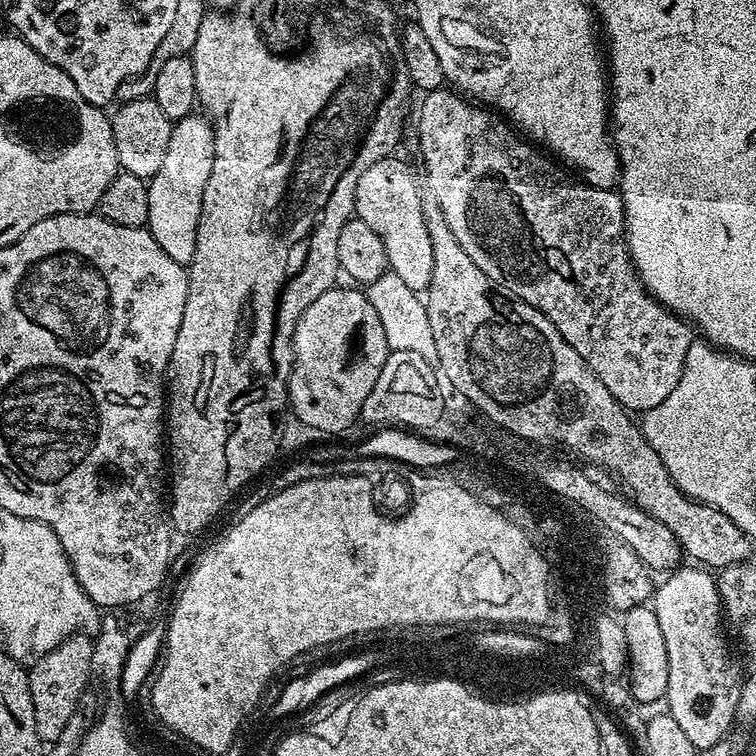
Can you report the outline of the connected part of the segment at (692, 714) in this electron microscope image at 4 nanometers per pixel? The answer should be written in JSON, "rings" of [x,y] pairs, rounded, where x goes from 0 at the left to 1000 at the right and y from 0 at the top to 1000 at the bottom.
{"rings":[[[901,749],[893,753],[880,766],[885,767],[866,779],[860,803],[869,812],[872,832],[881,849],[885,886],[881,940],[925,992],[944,987],[964,972],[974,952],[981,888],[972,870],[963,868],[947,762],[930,750],[915,750],[921,751]]]}

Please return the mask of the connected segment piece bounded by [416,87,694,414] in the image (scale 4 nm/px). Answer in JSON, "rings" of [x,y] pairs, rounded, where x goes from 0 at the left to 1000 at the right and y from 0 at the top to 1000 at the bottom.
{"rings":[[[591,115],[565,123],[560,131],[561,134],[556,138],[556,155],[550,159],[550,175],[556,179],[556,201],[561,205],[561,228],[566,231],[565,253],[574,262],[579,262],[585,288],[590,288],[590,299],[595,299],[595,310],[601,310],[606,325],[611,325],[611,331],[616,331],[616,336],[622,336],[622,347],[627,347],[627,352],[632,352],[632,357],[638,357],[638,362],[643,362],[643,368],[652,378],[660,385],[661,381],[667,385],[663,388],[696,399],[701,405],[706,405],[706,410],[722,415],[722,421],[728,421],[728,426],[733,426],[738,442],[743,442],[743,447],[749,447],[749,452],[754,452],[754,458],[759,458],[759,463],[765,463],[765,468],[770,468],[775,484],[780,484],[780,489],[786,489],[786,495],[794,501],[796,511],[802,511],[802,516],[807,516],[807,521],[812,521],[812,526],[827,542],[836,548],[851,548],[858,545],[865,537],[870,537],[870,532],[881,528],[881,521],[886,521],[886,516],[892,516],[892,511],[897,508],[897,500],[902,497],[907,479],[907,463],[913,463],[918,439],[911,425],[896,418],[892,413],[885,413],[878,403],[870,401],[852,382],[852,374],[843,365],[841,357],[836,352],[836,341],[831,337],[831,325],[825,320],[825,274],[819,253],[810,249],[787,249],[758,235],[734,210],[726,209],[713,194],[705,193],[697,184],[684,179],[655,147],[647,146]]]}

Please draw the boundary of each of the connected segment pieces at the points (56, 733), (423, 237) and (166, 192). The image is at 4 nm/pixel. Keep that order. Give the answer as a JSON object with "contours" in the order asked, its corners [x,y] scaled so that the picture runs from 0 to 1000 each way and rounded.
{"contours":[[[[102,839],[87,844],[71,860],[41,874],[37,884],[37,906],[45,929],[45,960],[50,960],[50,976],[71,981],[87,966],[87,955],[102,946],[106,919],[116,910],[116,898],[123,898],[122,848],[116,839]]],[[[509,209],[495,220],[476,224],[471,242],[470,290],[484,294],[511,328],[513,354],[532,368],[542,384],[560,388],[569,378],[569,362],[574,362],[574,331],[569,327],[569,304],[563,304],[563,288],[558,283],[558,249],[550,245],[545,228],[525,209]]],[[[255,151],[231,160],[220,193],[220,205],[209,230],[194,239],[196,308],[214,325],[230,347],[247,352],[257,341],[257,320],[262,315],[262,294],[267,283],[267,257],[283,220],[283,177],[280,160]]]]}

